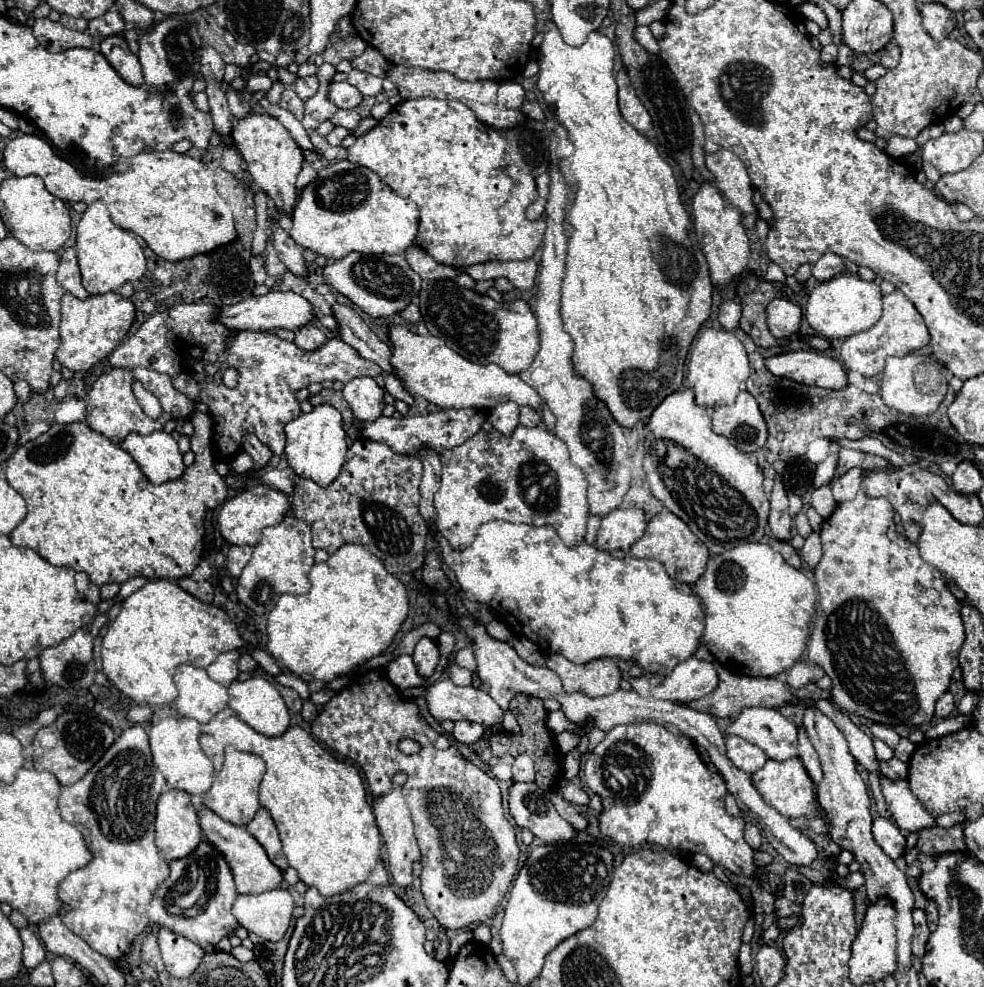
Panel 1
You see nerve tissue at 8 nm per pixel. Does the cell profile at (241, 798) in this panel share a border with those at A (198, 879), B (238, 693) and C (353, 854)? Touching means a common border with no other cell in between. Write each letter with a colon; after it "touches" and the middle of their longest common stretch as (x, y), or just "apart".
A: apart
B: apart
C: touches (261, 759)

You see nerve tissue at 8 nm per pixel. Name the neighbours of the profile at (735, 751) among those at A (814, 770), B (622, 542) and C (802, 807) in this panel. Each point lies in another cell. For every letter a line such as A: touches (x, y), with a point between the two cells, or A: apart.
A: apart
B: apart
C: touches (760, 767)

